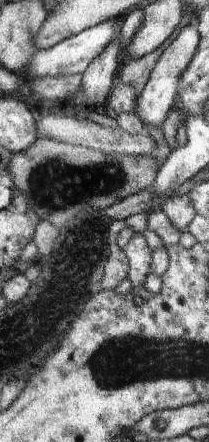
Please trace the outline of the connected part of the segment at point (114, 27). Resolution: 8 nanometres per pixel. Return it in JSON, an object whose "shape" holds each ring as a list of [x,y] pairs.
{"shape":[[[122,19],[105,21],[97,26],[85,29],[64,41],[58,42],[51,48],[38,48],[36,58],[33,60],[33,67],[30,67],[27,72],[28,76],[32,78],[44,76],[55,78],[60,75],[82,75],[90,65],[90,62],[96,56],[99,56],[112,40],[120,37],[121,23]]]}

